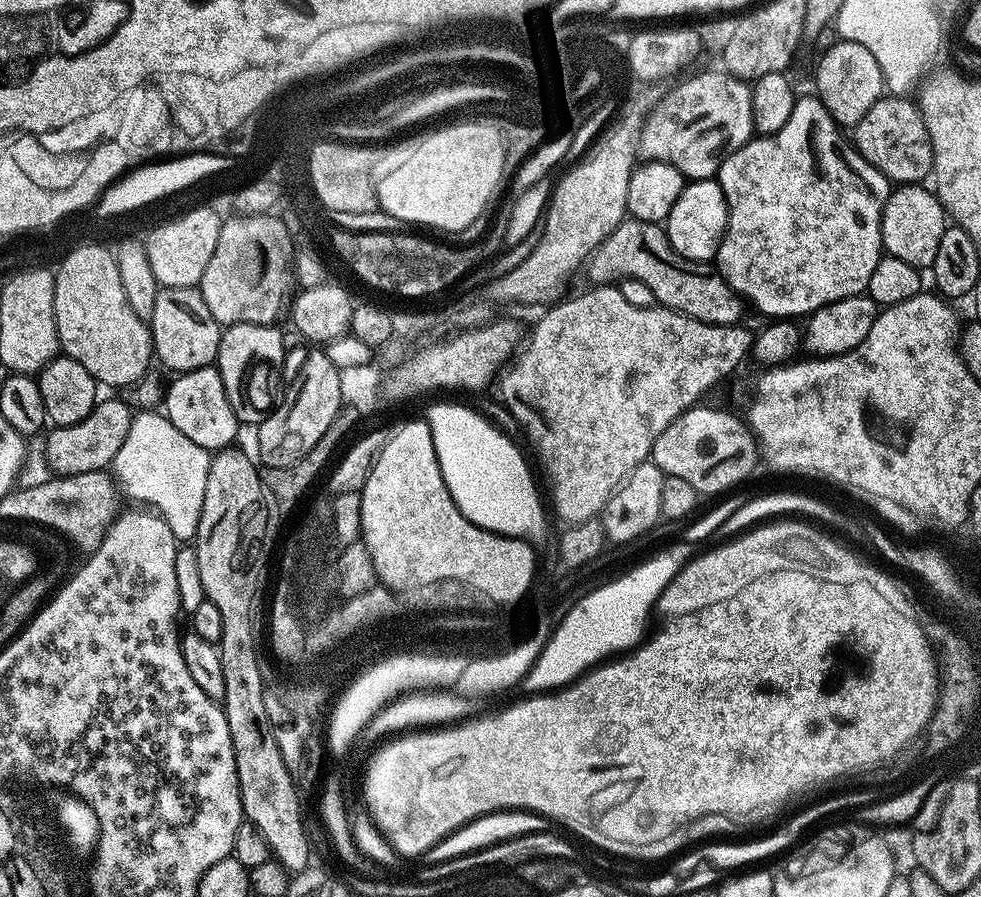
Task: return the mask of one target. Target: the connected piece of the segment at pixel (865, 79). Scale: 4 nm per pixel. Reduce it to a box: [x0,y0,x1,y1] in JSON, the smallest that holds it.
[816,39,886,126]

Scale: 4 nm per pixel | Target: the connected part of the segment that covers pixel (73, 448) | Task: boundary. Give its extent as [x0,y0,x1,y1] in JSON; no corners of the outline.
[42,399,133,477]

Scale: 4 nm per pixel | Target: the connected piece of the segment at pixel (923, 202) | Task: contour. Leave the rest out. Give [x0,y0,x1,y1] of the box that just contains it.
[880,186,946,270]

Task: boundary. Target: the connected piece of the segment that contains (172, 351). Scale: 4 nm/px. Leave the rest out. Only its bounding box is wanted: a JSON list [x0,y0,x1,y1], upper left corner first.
[150,287,222,374]

